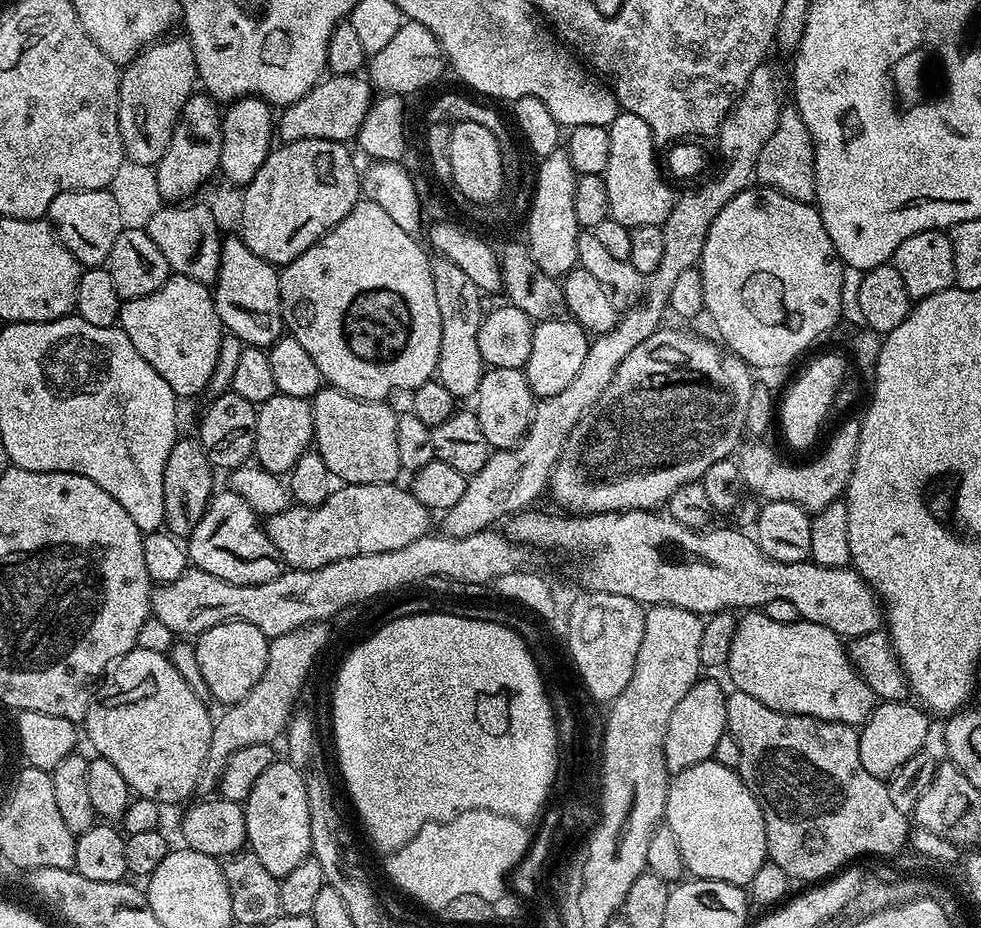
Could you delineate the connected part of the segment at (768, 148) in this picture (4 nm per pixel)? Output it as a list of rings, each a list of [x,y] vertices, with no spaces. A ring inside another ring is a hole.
[[[786,106],[780,112],[778,126],[770,134],[762,154],[758,154],[755,179],[765,188],[776,188],[782,194],[803,204],[812,204],[816,198],[816,167],[814,166],[814,146],[806,122],[795,106]]]

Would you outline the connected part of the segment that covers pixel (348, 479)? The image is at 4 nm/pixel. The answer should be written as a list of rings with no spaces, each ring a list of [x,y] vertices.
[[[331,386],[321,388],[315,396],[311,397],[310,403],[314,414],[314,434],[312,435],[314,451],[321,456],[322,462],[329,468],[330,474],[336,475],[344,484],[391,484],[397,479],[396,475],[401,475],[402,469],[398,462],[398,426],[396,425],[398,412],[397,409],[391,408],[391,403],[378,400],[359,400],[353,396],[347,396],[344,392],[339,392],[338,389]]]

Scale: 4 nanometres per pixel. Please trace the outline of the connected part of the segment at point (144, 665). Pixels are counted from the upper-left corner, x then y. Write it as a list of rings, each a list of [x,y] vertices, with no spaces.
[[[135,647],[121,660],[116,661],[110,676],[116,680],[124,680],[124,689],[113,696],[104,696],[101,700],[100,697],[93,699],[82,721],[83,735],[84,732],[88,735],[88,740],[96,751],[93,753],[99,759],[114,762],[114,767],[120,771],[122,778],[126,778],[128,787],[139,799],[154,800],[161,806],[183,805],[189,799],[187,796],[192,791],[197,791],[202,766],[210,750],[214,716],[213,713],[208,713],[209,705],[200,700],[198,694],[194,694],[186,678],[182,678],[182,674],[174,670],[165,653]]]

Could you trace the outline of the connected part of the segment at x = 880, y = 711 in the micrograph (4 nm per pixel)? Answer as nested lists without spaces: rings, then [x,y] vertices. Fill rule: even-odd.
[[[885,700],[877,703],[868,721],[859,729],[860,741],[858,742],[858,755],[862,758],[862,767],[874,774],[874,778],[887,781],[888,777],[894,775],[898,766],[902,766],[909,758],[914,758],[914,754],[925,751],[928,740],[928,719],[929,713],[925,711],[919,703],[908,700]]]

